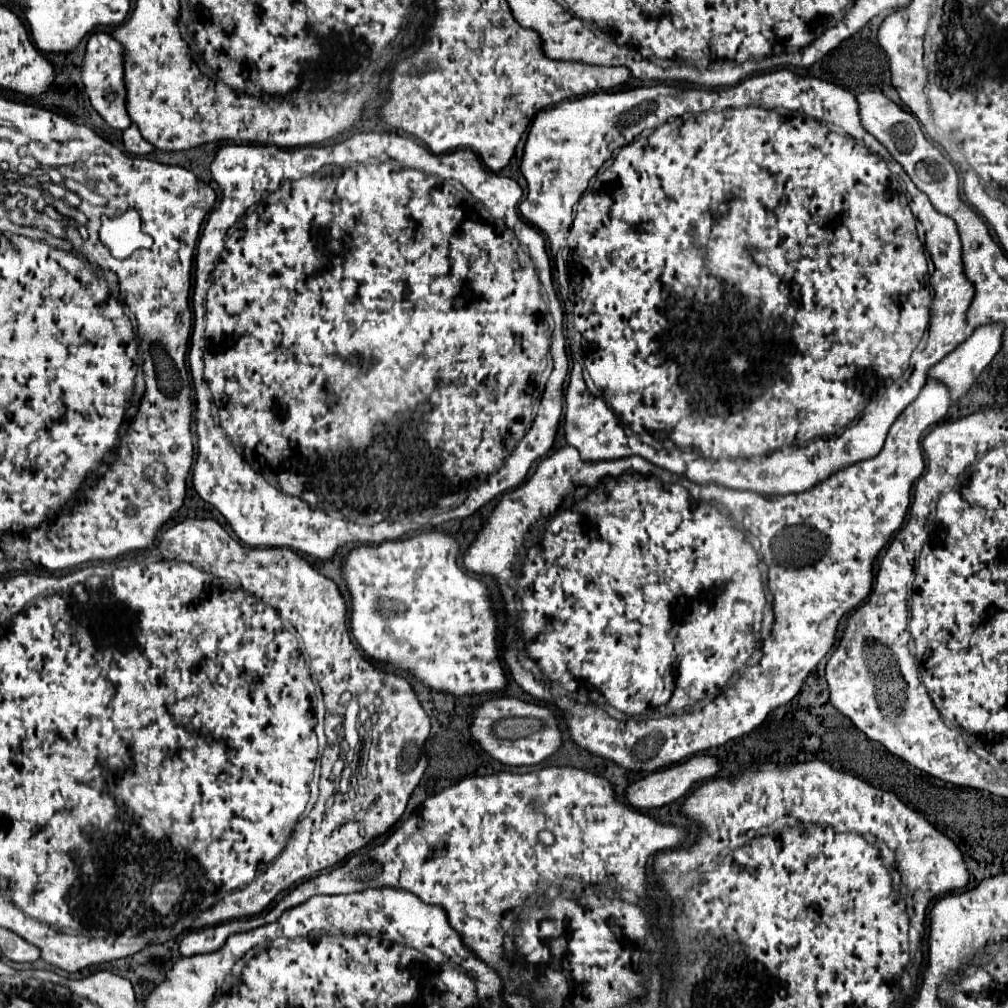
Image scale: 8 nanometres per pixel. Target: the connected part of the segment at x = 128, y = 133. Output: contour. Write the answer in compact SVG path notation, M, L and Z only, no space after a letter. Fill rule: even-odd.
M132 124L130 128L124 130L124 148L136 156L144 156L150 154L154 150L154 146L150 146L150 142L146 142L138 130L136 124Z

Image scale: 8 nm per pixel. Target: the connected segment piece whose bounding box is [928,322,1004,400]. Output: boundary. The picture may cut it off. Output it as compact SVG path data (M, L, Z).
M1000 322L990 324L990 326L980 326L974 330L974 334L964 340L962 344L958 344L946 358L942 358L936 366L932 366L928 370L930 378L938 378L940 382L946 382L952 390L952 400L958 400L976 380L976 376L990 364L990 360L998 354L998 350L1002 348L1002 334L1004 334L1004 326Z

